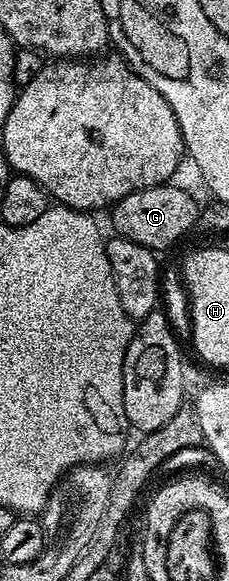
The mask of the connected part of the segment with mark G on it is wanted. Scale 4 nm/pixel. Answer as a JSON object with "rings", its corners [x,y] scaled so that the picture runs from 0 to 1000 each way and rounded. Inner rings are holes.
{"rings":[[[760,315],[690,317],[664,324],[594,324],[480,360],[485,386],[524,406],[563,410],[664,430],[764,420],[834,391],[856,391],[873,360],[852,344],[799,324],[760,324]]]}

